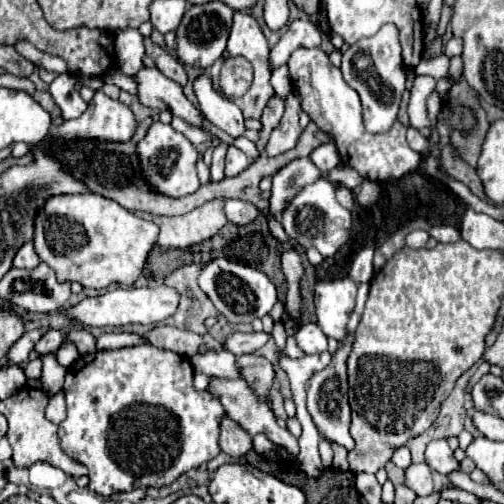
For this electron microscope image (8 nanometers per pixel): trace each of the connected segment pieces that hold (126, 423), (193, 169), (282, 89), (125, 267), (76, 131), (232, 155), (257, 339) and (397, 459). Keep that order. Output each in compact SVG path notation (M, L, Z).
M139 344L139 346L131 346L131 348L121 348L121 350L103 350L103 352L93 352L93 354L85 354L81 356L75 364L71 364L71 368L67 368L67 376L65 376L65 400L67 400L67 418L59 424L59 438L61 438L61 448L63 452L85 464L89 468L89 490L101 494L101 496L111 496L113 492L125 492L125 490L133 490L133 488L147 488L147 486L167 486L173 480L177 480L183 472L191 470L191 468L199 468L201 464L207 464L209 460L213 460L221 448L219 448L219 430L221 430L221 420L225 418L223 412L223 404L219 400L215 400L215 396L211 396L211 392L207 390L197 390L193 386L193 364L189 362L189 358L179 356L177 352L171 350L163 350L151 344Z
M153 122L147 136L137 144L137 152L139 152L139 158L141 158L141 168L143 168L145 180L155 190L177 198L177 196L191 194L199 188L199 184L201 184L199 178L197 178L199 152L195 148L195 144L187 136L183 136L181 132L175 132L171 128L171 124Z
M283 64L283 68L273 70L273 76L271 76L271 86L275 88L275 92L277 92L281 98L285 98L285 96L291 92L293 84L291 84L291 76L289 76L289 68L287 68L285 64Z
M85 192L85 194L49 196L43 208L39 208L35 216L33 242L35 242L35 250L39 258L57 272L59 282L79 282L85 288L101 290L111 284L131 286L143 272L143 264L147 260L149 250L157 242L157 234L159 234L159 228L153 222L143 220L135 216L133 212L127 212L113 200Z
M101 90L95 92L89 108L73 120L63 122L51 130L53 138L99 138L109 142L125 142L133 136L137 122L133 112L119 100L111 100Z
M229 146L227 148L227 158L225 158L225 176L237 176L241 170L245 170L251 164L251 160L245 156L243 150Z
M235 332L227 338L227 342L223 344L225 350L241 356L247 352L255 352L259 350L271 336L265 332L251 332L251 334L243 334L243 332Z
M403 446L403 448L399 448L399 450L395 450L395 454L393 454L393 462L399 466L399 468L409 468L411 466L411 452L409 452L409 448L407 446Z

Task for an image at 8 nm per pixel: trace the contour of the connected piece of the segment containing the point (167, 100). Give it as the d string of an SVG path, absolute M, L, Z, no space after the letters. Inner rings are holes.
M141 68L135 74L139 82L141 104L155 110L169 110L173 116L183 118L187 124L205 130L205 116L197 106L183 94L183 88L171 78L163 76L157 68Z

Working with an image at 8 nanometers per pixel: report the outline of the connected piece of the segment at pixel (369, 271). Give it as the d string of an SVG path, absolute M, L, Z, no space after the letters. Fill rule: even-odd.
M375 244L363 248L363 250L357 254L357 258L353 260L349 278L355 280L357 284L369 282L369 280L373 278L373 250L375 250Z

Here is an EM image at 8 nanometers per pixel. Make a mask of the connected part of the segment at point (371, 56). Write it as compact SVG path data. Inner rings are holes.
M385 24L377 34L369 38L361 38L359 42L351 44L343 52L341 62L343 78L349 86L353 86L363 102L363 120L367 132L387 132L393 122L397 120L401 96L405 92L405 68L401 58L401 42L399 42L399 30L395 24Z

